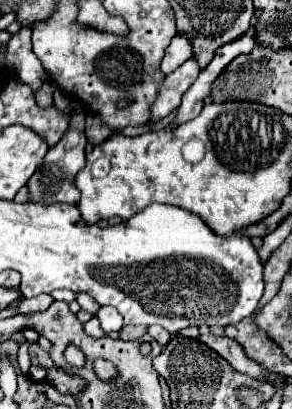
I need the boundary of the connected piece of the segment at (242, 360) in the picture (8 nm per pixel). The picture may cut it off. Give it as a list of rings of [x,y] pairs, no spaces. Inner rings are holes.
[[[200,334],[196,340],[202,342],[202,344],[206,344],[208,348],[214,348],[214,350],[216,350],[226,362],[230,362],[238,372],[244,372],[244,374],[248,374],[248,376],[252,376],[252,378],[262,376],[262,374],[268,374],[268,376],[276,378],[274,374],[270,374],[268,370],[264,370],[258,362],[250,360],[250,358],[244,354],[242,346],[238,346],[238,342],[234,342],[234,340],[226,338],[226,336],[214,336],[214,334],[204,334],[204,336],[202,336],[202,334]]]

